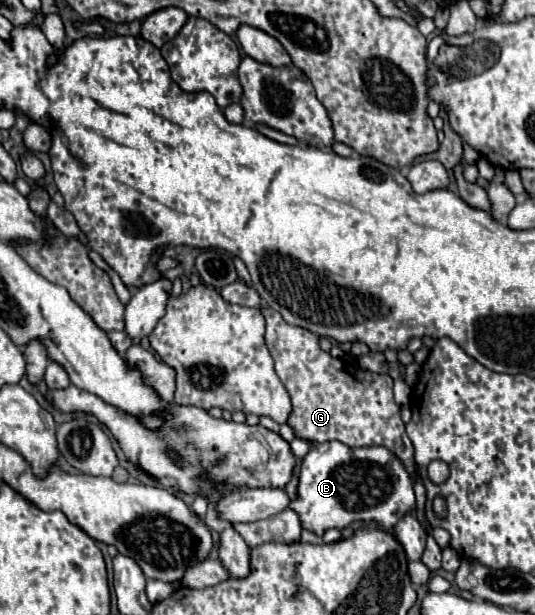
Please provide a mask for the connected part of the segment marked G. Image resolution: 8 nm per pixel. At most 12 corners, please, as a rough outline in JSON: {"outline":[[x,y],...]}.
{"outline":[[260,306],[292,398],[316,444],[386,446],[414,478],[392,378],[334,362],[320,338]]}

